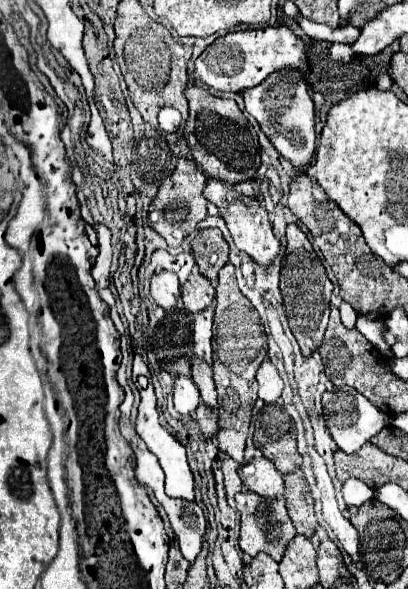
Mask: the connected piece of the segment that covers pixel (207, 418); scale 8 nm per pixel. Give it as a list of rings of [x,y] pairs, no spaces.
[[[201,405],[201,407],[195,411],[195,421],[199,423],[203,435],[205,435],[207,439],[213,439],[213,441],[215,441],[215,433],[219,431],[219,425],[217,425],[217,421],[219,421],[217,409],[211,409],[211,407],[207,407],[207,405]]]

